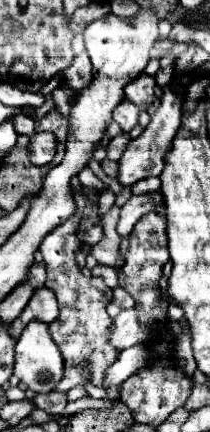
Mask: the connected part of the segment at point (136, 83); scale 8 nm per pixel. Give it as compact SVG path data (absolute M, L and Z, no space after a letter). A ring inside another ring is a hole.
M143 74L139 78L135 78L133 82L129 82L125 86L125 96L135 102L139 106L139 110L147 110L153 106L155 102L155 82L151 76Z

